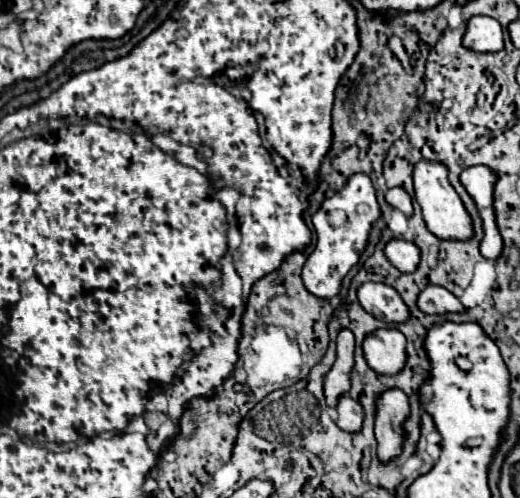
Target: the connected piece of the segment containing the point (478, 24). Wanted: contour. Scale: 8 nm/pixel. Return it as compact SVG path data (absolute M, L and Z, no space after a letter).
M473 17L463 37L463 47L477 53L495 53L503 49L503 29L497 19Z

